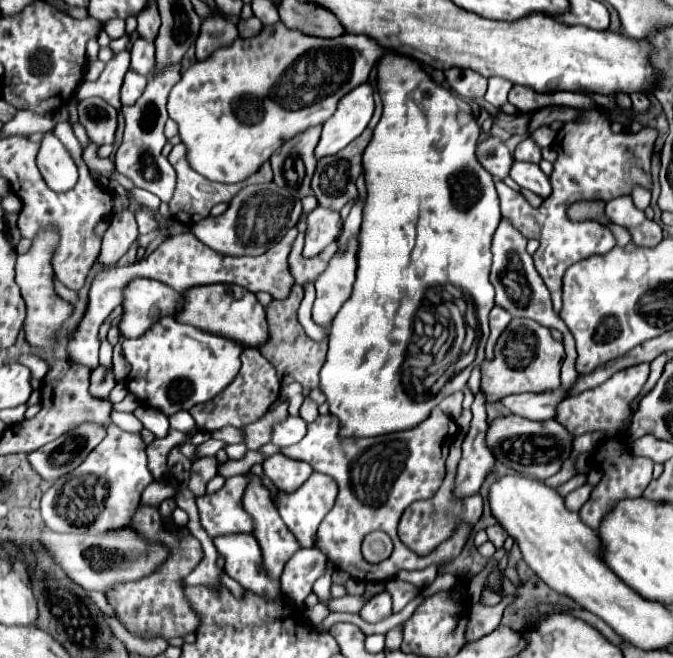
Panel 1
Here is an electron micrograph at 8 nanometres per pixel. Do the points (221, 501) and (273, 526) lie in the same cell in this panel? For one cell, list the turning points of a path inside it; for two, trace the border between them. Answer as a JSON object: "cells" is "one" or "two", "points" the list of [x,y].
{"cells":"two","points":[[247,474],[251,478],[251,480],[249,481],[247,490],[244,492],[242,502],[244,510],[247,510],[254,519],[255,530],[253,535]]}

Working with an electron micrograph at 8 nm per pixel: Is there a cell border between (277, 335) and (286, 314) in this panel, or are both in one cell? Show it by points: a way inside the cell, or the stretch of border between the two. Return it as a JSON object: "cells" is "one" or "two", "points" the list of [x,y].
{"cells":"one","points":[[280,324]]}

